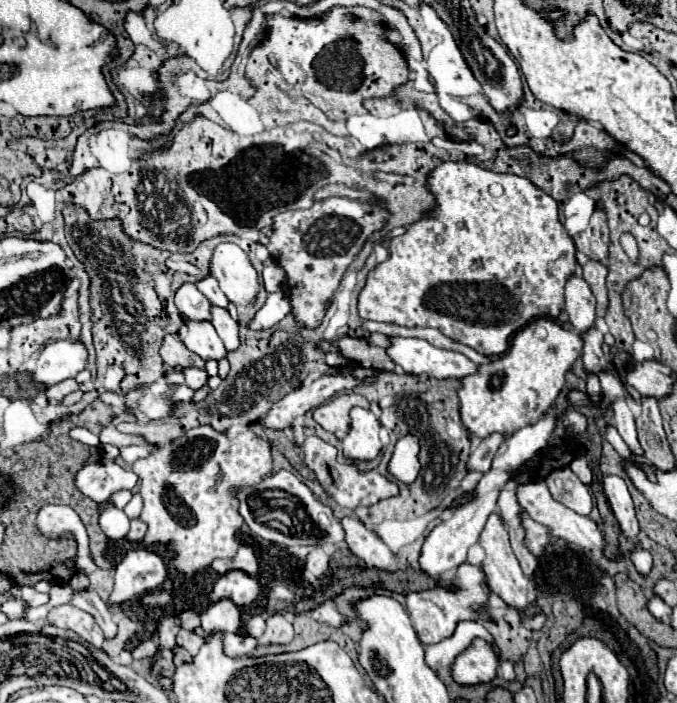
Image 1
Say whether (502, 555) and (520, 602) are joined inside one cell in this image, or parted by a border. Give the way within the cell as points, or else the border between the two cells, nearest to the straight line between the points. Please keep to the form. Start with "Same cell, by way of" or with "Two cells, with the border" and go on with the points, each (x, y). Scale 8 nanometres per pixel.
Same cell, by way of (514, 594)

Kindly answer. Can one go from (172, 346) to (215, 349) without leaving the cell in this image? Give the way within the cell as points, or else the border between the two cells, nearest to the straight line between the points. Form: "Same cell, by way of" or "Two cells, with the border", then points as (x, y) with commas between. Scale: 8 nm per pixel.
Two cells, with the border (177, 334), (180, 336), (182, 343), (184, 343), (184, 345), (186, 345), (186, 347), (188, 347), (190, 351), (197, 353), (205, 362)

